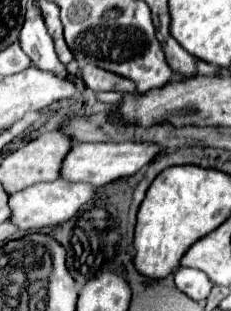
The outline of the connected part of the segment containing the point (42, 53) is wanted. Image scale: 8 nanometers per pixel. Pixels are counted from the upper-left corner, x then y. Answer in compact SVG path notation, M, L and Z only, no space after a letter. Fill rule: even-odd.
M38 17L36 21L24 23L24 27L20 31L20 45L22 45L22 51L30 57L34 67L54 73L56 77L74 79L74 77L70 77L66 67L58 61L58 57L54 53L54 43L46 31L42 17Z

